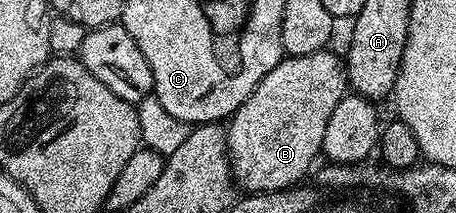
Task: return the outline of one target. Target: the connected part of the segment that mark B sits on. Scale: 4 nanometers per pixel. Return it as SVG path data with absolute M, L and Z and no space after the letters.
M329 49L317 50L311 54L305 54L299 58L293 56L283 57L281 62L276 64L276 68L272 68L272 72L268 72L268 76L264 76L264 80L260 80L260 84L256 84L256 88L252 92L252 96L248 96L248 100L244 100L244 104L240 104L237 112L230 115L228 125L226 126L226 147L230 153L230 171L234 174L234 181L239 187L243 186L243 191L251 194L262 194L265 190L283 190L289 186L299 185L303 181L302 178L306 173L311 173L310 165L314 162L314 157L322 154L322 141L324 140L324 128L328 128L328 116L332 116L332 111L336 108L336 104L340 99L348 93L348 83L346 81L346 67L343 59L338 58L334 54L330 54Z

